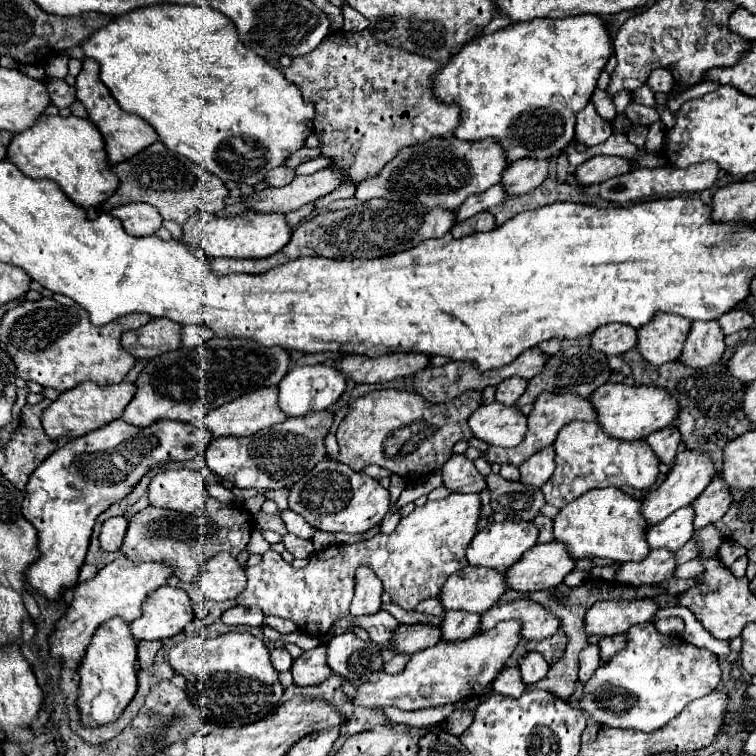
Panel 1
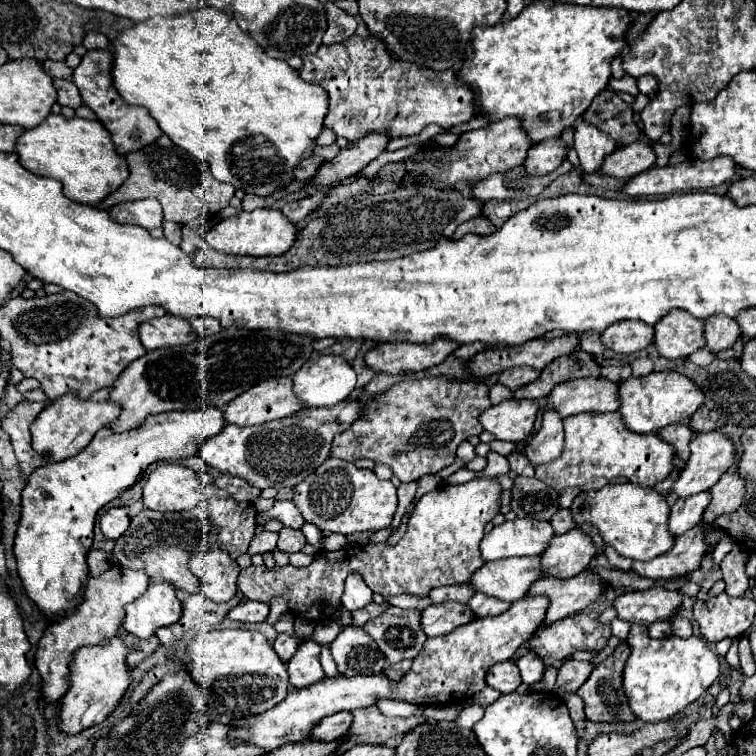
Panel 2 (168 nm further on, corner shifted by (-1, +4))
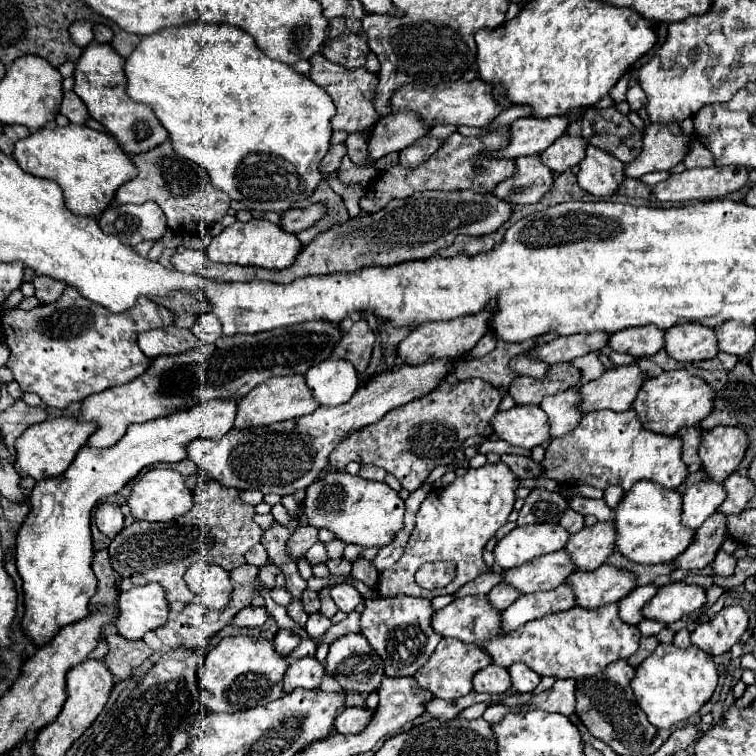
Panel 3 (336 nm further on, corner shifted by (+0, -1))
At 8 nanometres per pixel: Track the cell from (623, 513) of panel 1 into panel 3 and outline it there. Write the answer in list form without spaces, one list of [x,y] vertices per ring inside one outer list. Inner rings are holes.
[[[639,481],[625,493],[623,501],[615,509],[617,525],[617,549],[635,563],[657,565],[669,563],[681,555],[695,539],[695,529],[687,529],[681,523],[683,495],[673,489],[663,489],[655,481]]]

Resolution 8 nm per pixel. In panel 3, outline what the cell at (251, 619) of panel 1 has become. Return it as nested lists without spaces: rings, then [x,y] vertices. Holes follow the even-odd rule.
[[[249,605],[235,615],[233,623],[237,627],[261,627],[267,621],[267,617],[269,615],[267,615],[267,609],[263,605]]]

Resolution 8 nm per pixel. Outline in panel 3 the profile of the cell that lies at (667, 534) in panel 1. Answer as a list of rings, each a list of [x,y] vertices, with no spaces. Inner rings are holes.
[[[703,479],[695,485],[691,485],[683,499],[683,523],[691,529],[699,529],[701,523],[711,517],[719,505],[725,501],[725,489],[721,483],[715,483],[711,479]]]

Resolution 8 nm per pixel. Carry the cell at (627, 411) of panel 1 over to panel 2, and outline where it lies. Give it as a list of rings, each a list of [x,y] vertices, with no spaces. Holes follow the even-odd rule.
[[[652,372],[644,378],[628,378],[618,382],[618,398],[622,414],[622,422],[630,432],[650,434],[668,424],[688,424],[690,416],[700,408],[704,402],[702,392],[682,374],[676,372]]]

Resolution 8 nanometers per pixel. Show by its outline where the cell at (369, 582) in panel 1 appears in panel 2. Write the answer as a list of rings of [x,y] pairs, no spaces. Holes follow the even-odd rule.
[[[358,572],[348,574],[348,578],[346,578],[346,590],[342,594],[342,606],[346,610],[354,612],[354,610],[364,608],[370,602],[372,602],[372,590],[364,582],[364,578]]]

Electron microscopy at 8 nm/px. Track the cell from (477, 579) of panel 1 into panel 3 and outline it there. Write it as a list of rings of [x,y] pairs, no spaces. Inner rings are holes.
[[[561,549],[551,555],[543,555],[535,561],[529,561],[521,567],[505,571],[503,581],[519,589],[521,593],[535,593],[535,591],[547,591],[563,585],[573,571],[575,565],[569,553]]]

